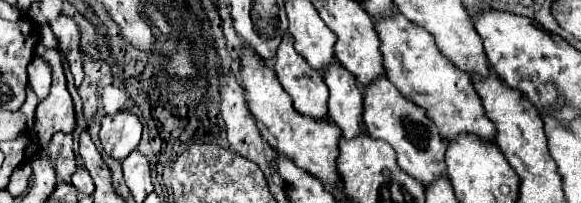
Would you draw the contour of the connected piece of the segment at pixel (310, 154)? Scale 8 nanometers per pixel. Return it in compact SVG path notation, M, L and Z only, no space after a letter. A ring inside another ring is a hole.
M248 47L242 49L240 59L242 59L242 79L244 79L244 87L246 87L248 109L276 137L276 141L278 141L276 151L290 157L294 161L294 165L298 165L300 169L306 169L314 177L320 177L320 181L326 187L334 187L340 181L340 173L336 167L338 145L340 145L338 125L334 125L332 121L316 121L312 117L300 115L292 107L292 99L282 89L276 73L270 67L266 67L264 61L252 49L248 49Z

